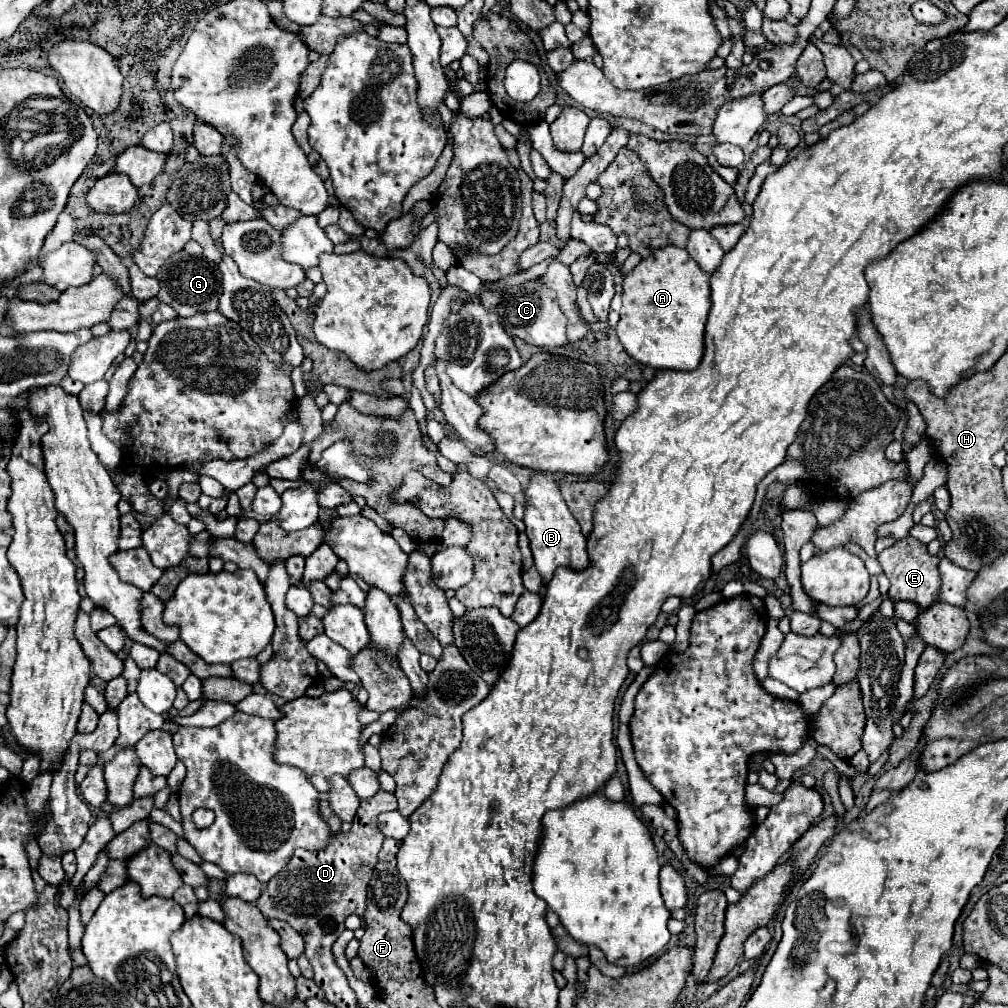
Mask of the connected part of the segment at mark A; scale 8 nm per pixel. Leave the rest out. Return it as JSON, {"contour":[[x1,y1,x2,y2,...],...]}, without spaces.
{"contour":[[665,246,641,260,623,280,621,320,615,326,625,352,655,370,695,370,705,352,705,322,711,308,709,276,687,250]]}

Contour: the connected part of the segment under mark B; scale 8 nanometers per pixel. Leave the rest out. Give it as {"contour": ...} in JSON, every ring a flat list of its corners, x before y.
{"contour":[[535,474,531,478,529,488,525,490,527,506,525,506,525,532,531,542,531,552,535,558,535,568,543,578,543,586,539,596,543,598,547,592,547,584,555,574,557,566,565,566,571,570,585,570,589,564,587,554,587,538,581,534,581,526,575,516,569,512,563,496,559,494,559,486,555,480,543,474]]}

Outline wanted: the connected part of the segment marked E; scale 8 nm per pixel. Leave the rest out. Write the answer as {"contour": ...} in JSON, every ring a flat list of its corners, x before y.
{"contour":[[907,536,905,540,895,542,893,546,885,548,879,556,877,556,883,572,887,574,891,588,889,588,889,596,891,602,897,604,901,600,907,602,915,602,919,606,919,610,927,610,929,606,933,606,939,600,939,590,941,590,941,574,939,574,939,556,933,556,927,552,927,546,921,544,919,540,915,540,913,536]]}

